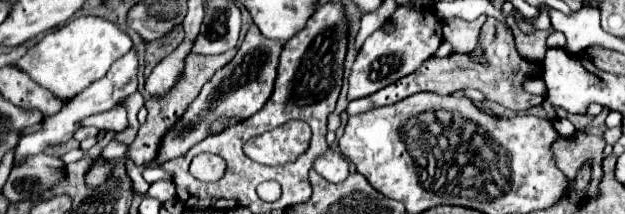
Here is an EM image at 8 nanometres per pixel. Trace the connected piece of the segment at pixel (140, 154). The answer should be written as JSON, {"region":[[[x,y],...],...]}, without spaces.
{"region":[[[229,50],[229,52],[219,54],[219,56],[207,56],[207,58],[190,53],[188,58],[185,59],[185,66],[183,72],[181,72],[181,76],[179,76],[179,80],[175,82],[175,88],[171,88],[171,92],[167,92],[167,94],[163,94],[163,96],[149,96],[149,98],[145,100],[145,108],[147,108],[147,112],[149,112],[149,114],[147,114],[147,122],[141,124],[139,134],[137,134],[137,138],[131,142],[129,152],[127,152],[129,158],[131,158],[137,166],[141,166],[141,164],[145,164],[145,162],[151,162],[151,160],[155,158],[157,148],[159,148],[159,140],[165,136],[165,132],[167,132],[167,130],[177,122],[177,118],[185,112],[185,108],[191,104],[191,100],[199,94],[201,86],[203,86],[219,68],[223,68],[227,62],[231,62],[233,56],[235,56],[235,50]]]}

